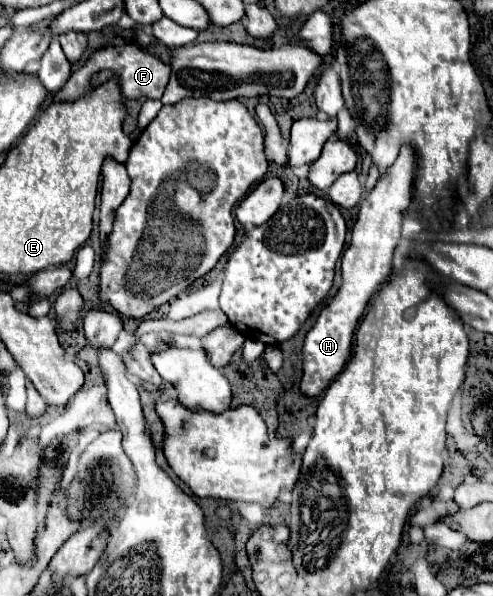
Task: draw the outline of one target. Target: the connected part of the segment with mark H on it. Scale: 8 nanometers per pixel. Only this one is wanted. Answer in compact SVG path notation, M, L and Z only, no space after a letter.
M408 143L400 147L400 155L392 167L378 179L376 187L362 201L356 225L352 229L352 243L342 257L342 287L338 295L322 309L314 327L308 331L302 351L302 381L300 389L308 397L320 395L328 383L344 369L352 351L352 333L364 315L370 297L384 285L392 273L392 253L400 239L404 211L412 201L412 187L416 177L416 149Z

